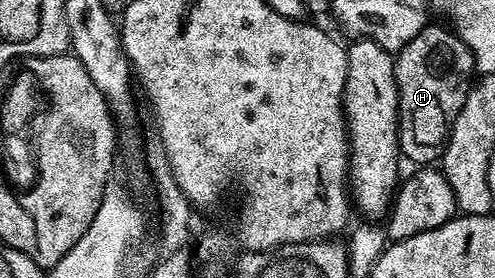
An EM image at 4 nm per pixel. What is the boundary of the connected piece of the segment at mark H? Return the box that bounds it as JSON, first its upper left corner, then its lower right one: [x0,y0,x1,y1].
[395,25,475,165]

